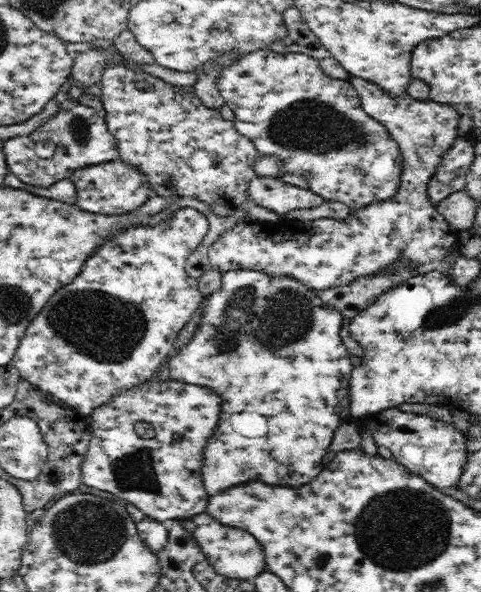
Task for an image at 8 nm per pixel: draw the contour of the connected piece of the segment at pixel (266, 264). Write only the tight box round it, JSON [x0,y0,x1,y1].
[209,76,461,292]

